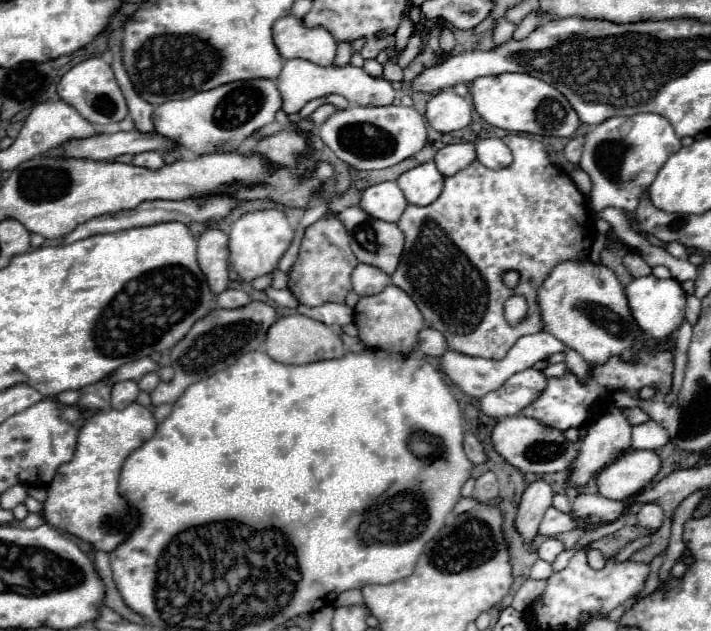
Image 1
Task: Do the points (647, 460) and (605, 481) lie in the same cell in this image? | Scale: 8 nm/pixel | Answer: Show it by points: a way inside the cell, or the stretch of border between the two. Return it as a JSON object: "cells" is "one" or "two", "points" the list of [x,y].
{"cells":"one","points":[[626,467]]}

